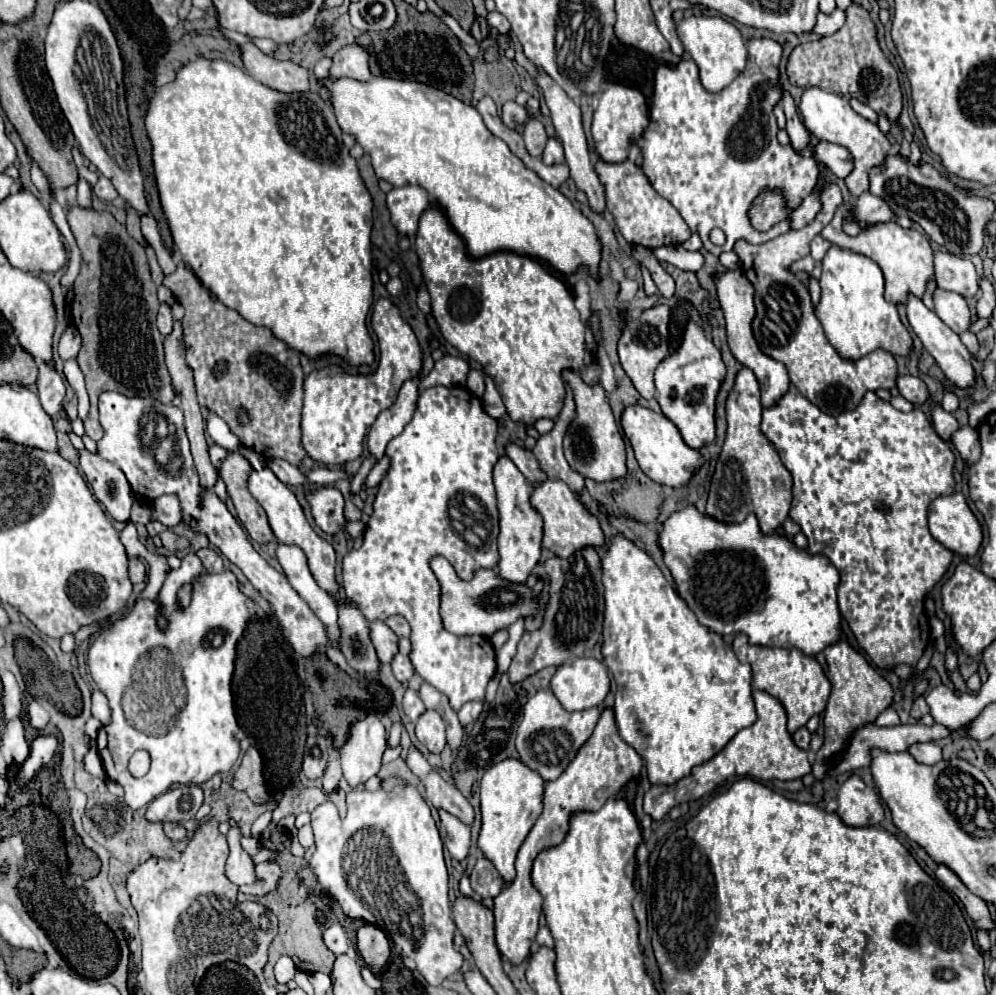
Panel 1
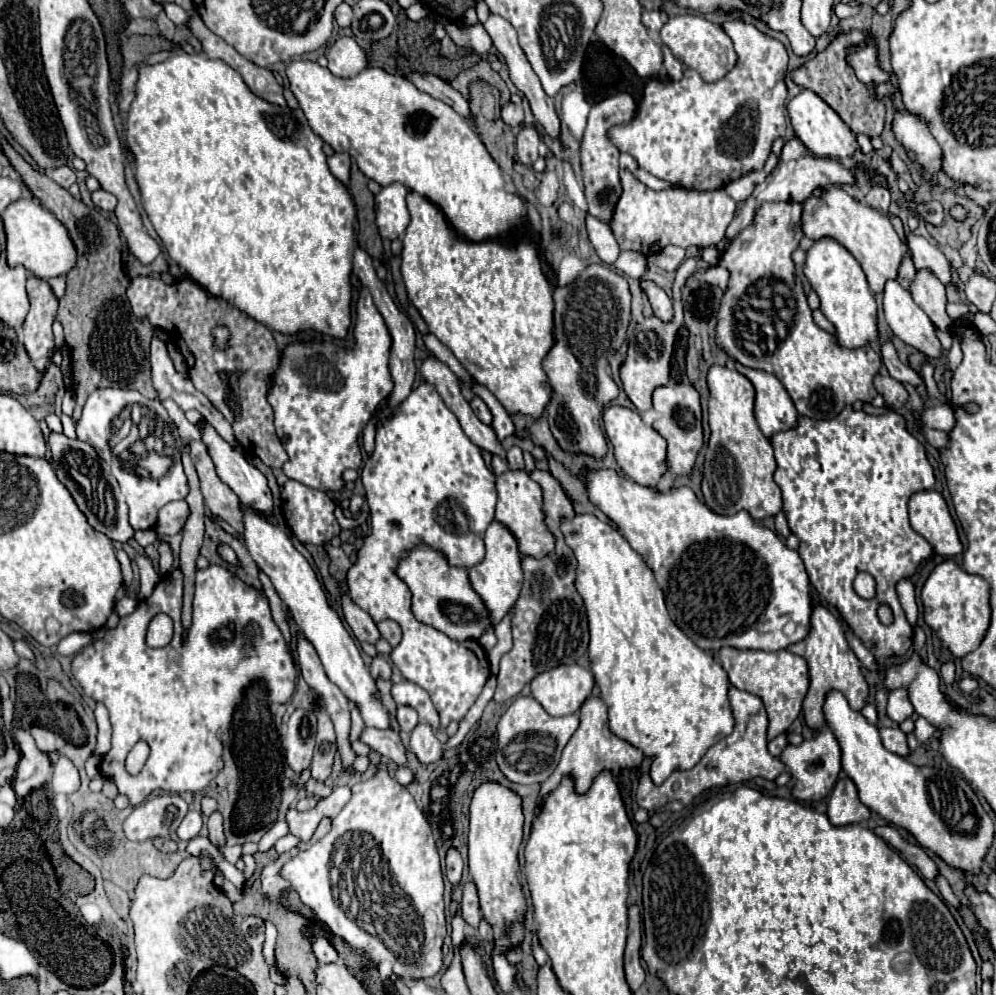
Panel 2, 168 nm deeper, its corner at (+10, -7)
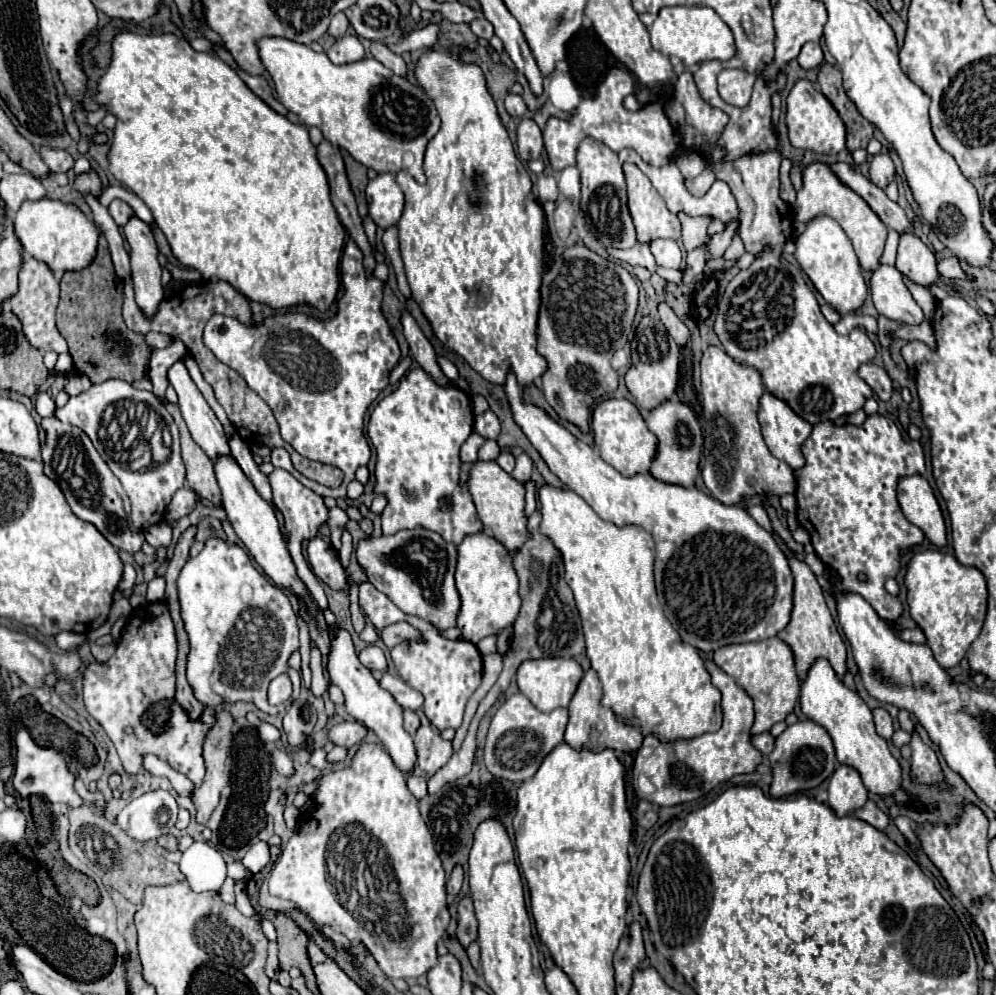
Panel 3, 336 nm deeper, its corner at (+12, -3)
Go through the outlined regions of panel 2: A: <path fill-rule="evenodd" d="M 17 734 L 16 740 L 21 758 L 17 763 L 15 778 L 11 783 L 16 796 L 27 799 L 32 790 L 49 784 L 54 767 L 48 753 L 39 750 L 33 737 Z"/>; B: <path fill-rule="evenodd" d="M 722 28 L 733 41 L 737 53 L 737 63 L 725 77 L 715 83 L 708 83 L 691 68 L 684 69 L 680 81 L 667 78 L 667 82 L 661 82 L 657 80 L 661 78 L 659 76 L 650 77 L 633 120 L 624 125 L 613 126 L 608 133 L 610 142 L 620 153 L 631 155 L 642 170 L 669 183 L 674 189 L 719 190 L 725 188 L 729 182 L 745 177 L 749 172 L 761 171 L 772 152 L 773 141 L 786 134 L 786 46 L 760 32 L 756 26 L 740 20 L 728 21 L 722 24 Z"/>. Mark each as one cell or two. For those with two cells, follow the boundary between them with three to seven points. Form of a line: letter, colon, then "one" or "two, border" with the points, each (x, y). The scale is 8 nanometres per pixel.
A: one
B: one

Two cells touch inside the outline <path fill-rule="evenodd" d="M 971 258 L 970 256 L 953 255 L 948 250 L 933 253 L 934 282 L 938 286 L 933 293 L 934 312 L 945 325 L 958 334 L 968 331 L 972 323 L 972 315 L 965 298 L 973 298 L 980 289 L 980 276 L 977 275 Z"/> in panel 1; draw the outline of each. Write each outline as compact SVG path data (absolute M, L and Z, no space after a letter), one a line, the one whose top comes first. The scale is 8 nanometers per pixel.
M944 251L933 253L933 269L938 288L959 293L963 298L973 298L980 289L980 276L972 257L953 255Z
M938 288L933 293L934 312L955 333L969 330L971 312L959 293Z

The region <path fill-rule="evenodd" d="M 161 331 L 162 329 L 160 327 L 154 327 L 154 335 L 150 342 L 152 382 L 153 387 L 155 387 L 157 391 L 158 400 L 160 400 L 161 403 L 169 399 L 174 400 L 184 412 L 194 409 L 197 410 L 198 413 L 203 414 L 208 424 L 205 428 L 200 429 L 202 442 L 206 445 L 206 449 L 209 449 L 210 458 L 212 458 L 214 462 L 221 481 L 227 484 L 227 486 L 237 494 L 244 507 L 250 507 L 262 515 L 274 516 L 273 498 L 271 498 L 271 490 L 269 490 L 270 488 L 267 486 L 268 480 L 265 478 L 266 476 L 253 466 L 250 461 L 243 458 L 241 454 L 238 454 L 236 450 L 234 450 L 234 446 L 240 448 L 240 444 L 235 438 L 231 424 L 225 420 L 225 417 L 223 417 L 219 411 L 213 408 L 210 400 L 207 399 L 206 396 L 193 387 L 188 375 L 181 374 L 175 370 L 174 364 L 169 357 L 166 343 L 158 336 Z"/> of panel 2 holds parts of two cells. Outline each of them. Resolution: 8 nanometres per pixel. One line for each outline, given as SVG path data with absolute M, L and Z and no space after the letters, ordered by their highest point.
M154 327L154 335L152 336L150 342L150 363L151 363L151 372L152 372L152 382L153 387L157 391L158 400L161 403L165 400L174 400L179 408L182 408L184 412L187 410L197 410L198 413L203 414L203 417L206 419L207 423L210 426L213 426L217 433L224 438L227 442L229 442L232 447L237 446L240 448L240 444L235 438L235 435L232 430L231 424L225 420L225 417L219 411L215 410L211 405L209 399L206 396L198 392L196 388L193 387L191 383L191 379L188 378L188 375L181 374L175 370L174 364L169 357L166 343L159 338L158 334L162 329L160 327Z
M207 424L205 428L200 429L200 432L202 434L202 442L206 445L206 449L209 449L210 458L214 462L219 478L237 494L241 504L244 507L250 507L259 514L274 516L273 498L271 498L271 490L267 486L268 480L265 478L266 476L253 466L250 461L238 454L229 442L221 438L213 426Z

